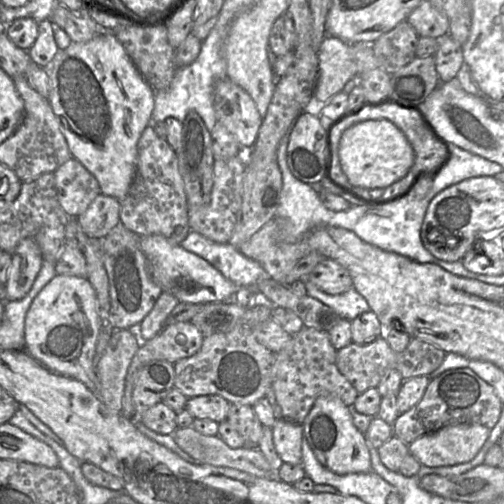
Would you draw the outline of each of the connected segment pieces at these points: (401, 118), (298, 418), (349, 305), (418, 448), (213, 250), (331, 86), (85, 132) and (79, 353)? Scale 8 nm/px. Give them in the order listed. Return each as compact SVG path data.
M384 104L378 106L368 106L361 110L359 113L351 115L345 118L343 121L334 126L330 132L330 158L332 165L337 168L340 172L343 172L340 165L338 148L339 142L343 132L352 126L355 123L365 121L365 120L376 120L376 119L387 119L394 123L406 136L407 140L411 144L414 151L414 163L410 168L409 172L399 181L391 184L390 186L385 188L385 192L383 192L383 196L392 196L402 193L405 190L411 188L417 181L417 178L424 174L436 174L441 168L444 166L446 161L445 152L448 151L448 148L439 140L437 140L433 134L430 132L428 127L426 126L422 116L419 112L414 109L404 108L397 105L392 104Z
M303 327L285 348L275 353L273 390L281 418L304 424L316 400L321 396L337 396L346 406L353 407L359 393L336 364L337 350L331 344L328 332Z
M309 280L305 282L307 295L313 297L333 309L342 319L352 321L360 314L368 312L367 300L354 288L342 294L327 294L318 289Z
M459 423L426 434L411 444L410 453L428 467L441 467L471 461L482 449L491 430L480 424Z
M190 231L181 246L209 262L238 287L255 285L256 288L256 282L268 276L260 263L246 257L229 242L217 243Z
M331 35L324 38L318 51L318 78L313 94L317 100L326 102L356 76L349 44Z
M114 34L96 35L84 43L72 42L67 49L59 50L44 69L51 83L48 100L59 121L72 157L97 179L101 194L121 201L135 176L139 139L151 123L155 105L154 90Z
M56 274L37 294L26 314L25 350L51 372L79 380L100 399L101 381L94 365L98 335L97 297L87 277Z

